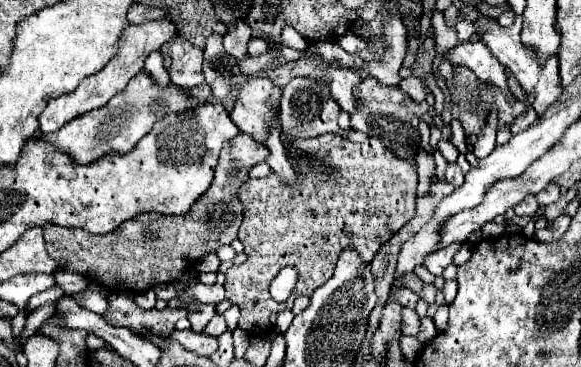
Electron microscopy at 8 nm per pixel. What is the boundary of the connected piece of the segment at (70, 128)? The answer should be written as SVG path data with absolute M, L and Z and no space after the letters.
M139 72L133 80L129 80L127 88L123 92L119 92L117 96L113 96L103 108L77 116L77 120L71 120L57 132L53 132L49 136L41 136L41 138L45 138L47 142L51 142L51 144L59 146L61 150L65 150L67 154L71 154L77 164L91 164L109 152L121 152L121 154L131 152L133 146L145 134L151 132L151 128L157 120L161 120L163 116L167 116L171 112L187 112L187 110L195 108L197 104L199 102L195 98L187 96L183 88L179 88L171 82L167 86L161 86L147 72Z

